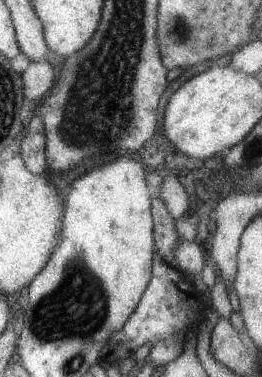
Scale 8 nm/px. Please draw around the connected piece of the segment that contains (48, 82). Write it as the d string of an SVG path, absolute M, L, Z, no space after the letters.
M29 61L27 68L21 74L23 98L40 102L53 86L51 66L45 62Z

